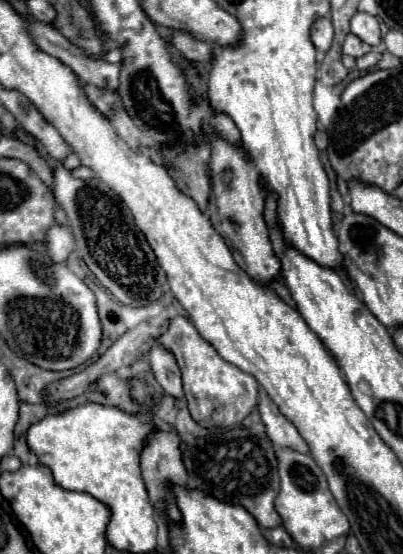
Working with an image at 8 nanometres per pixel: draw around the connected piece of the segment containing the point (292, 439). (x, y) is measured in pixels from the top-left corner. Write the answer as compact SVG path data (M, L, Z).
M268 396L260 398L258 410L260 410L262 422L266 424L266 432L268 432L270 440L274 442L274 446L296 448L296 452L310 454L310 448L308 448L306 440L300 436L300 432L296 430L296 426L286 416L280 414L276 404Z

